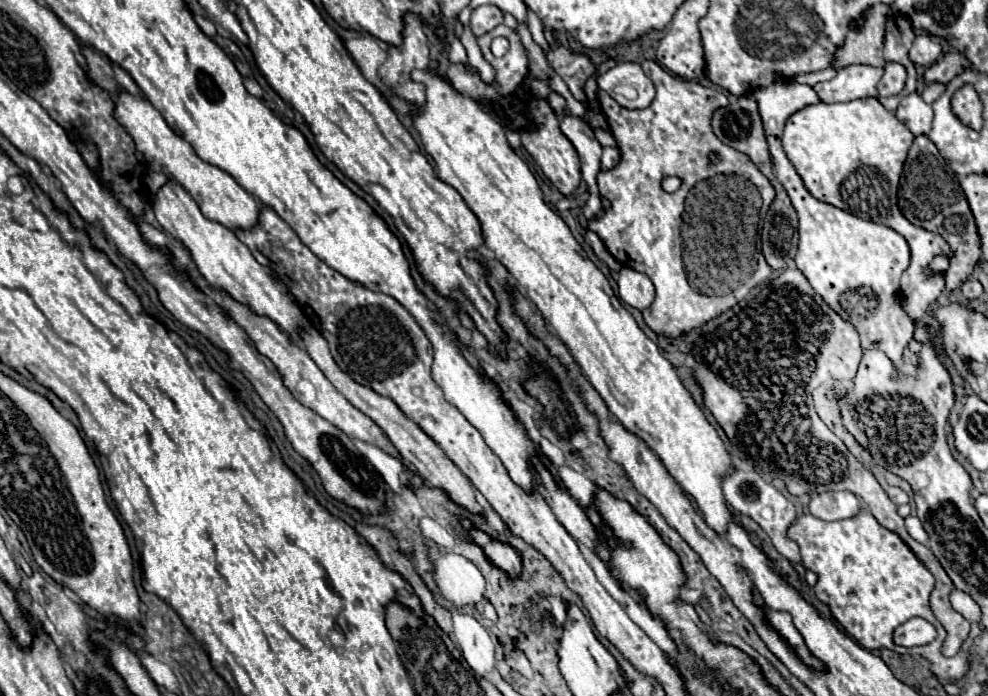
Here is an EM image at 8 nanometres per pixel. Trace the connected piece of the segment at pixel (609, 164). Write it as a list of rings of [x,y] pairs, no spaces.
[[[604,147],[601,157],[601,169],[609,170],[617,165],[620,159],[619,150],[613,147]]]

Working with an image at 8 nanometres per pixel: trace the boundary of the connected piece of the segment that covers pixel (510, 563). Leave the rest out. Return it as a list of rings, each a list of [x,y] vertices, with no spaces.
[[[472,530],[470,538],[484,548],[488,560],[492,564],[496,564],[498,568],[502,568],[504,572],[508,572],[510,576],[520,576],[520,568],[522,568],[522,558],[518,554],[518,550],[514,550],[510,544],[504,542],[496,542],[492,540],[488,534],[484,534],[482,530]]]

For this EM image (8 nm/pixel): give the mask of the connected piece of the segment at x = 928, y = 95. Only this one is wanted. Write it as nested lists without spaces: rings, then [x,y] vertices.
[[[934,82],[934,84],[928,84],[928,86],[924,86],[924,90],[922,90],[922,98],[928,102],[928,104],[932,104],[942,92],[944,92],[944,84],[938,84],[938,82]]]

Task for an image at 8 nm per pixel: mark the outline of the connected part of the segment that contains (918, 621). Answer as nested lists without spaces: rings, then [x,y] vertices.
[[[910,618],[908,622],[904,622],[902,626],[898,626],[894,630],[894,642],[898,646],[922,646],[928,644],[930,638],[934,638],[930,634],[930,626],[924,618]]]

